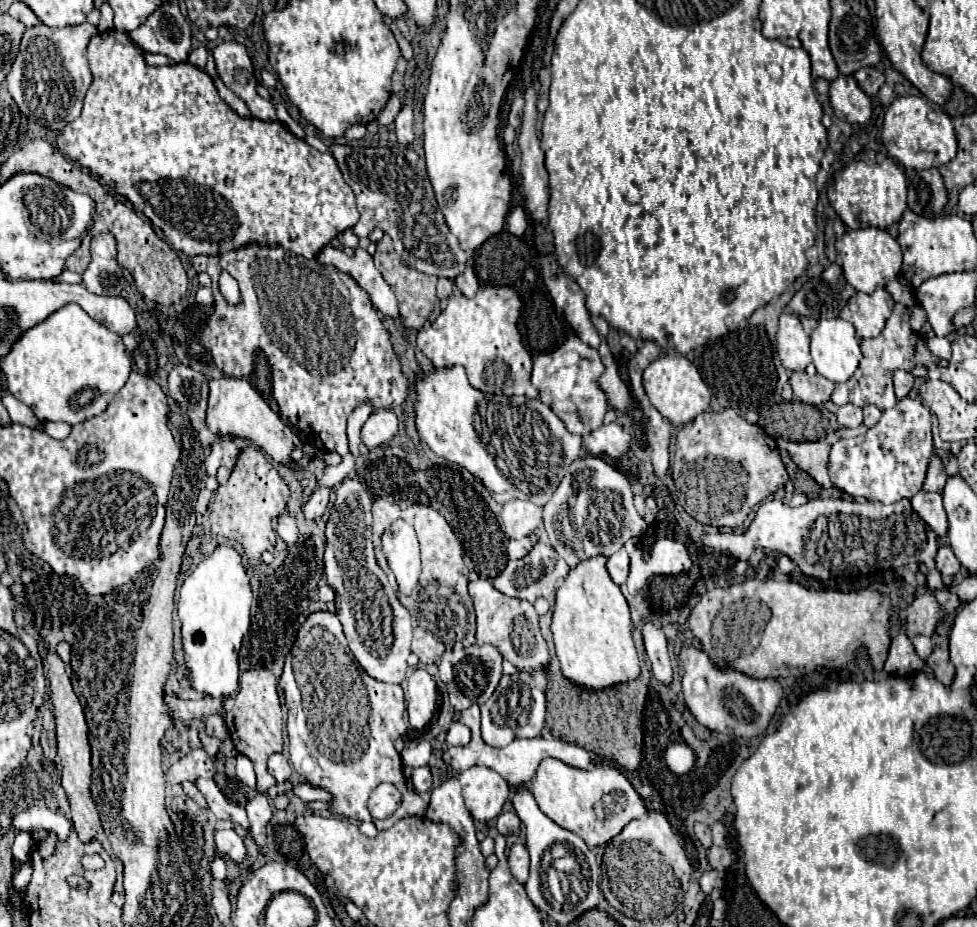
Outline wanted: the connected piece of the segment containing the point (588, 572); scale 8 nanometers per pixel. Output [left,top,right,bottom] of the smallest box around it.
[552,556,640,690]

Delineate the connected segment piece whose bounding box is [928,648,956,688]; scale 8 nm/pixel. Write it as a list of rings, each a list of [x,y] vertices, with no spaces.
[[[936,648],[936,650],[932,652],[932,656],[928,658],[928,664],[932,666],[936,678],[938,678],[946,688],[950,688],[956,672],[954,672],[954,668],[952,668],[952,662],[950,662],[950,656],[948,656],[948,650]]]

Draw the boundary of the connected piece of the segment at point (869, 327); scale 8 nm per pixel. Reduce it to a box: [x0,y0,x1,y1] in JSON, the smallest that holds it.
[840,288,894,340]

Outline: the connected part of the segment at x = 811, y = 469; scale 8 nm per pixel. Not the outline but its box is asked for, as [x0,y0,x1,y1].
[778,440,832,488]

